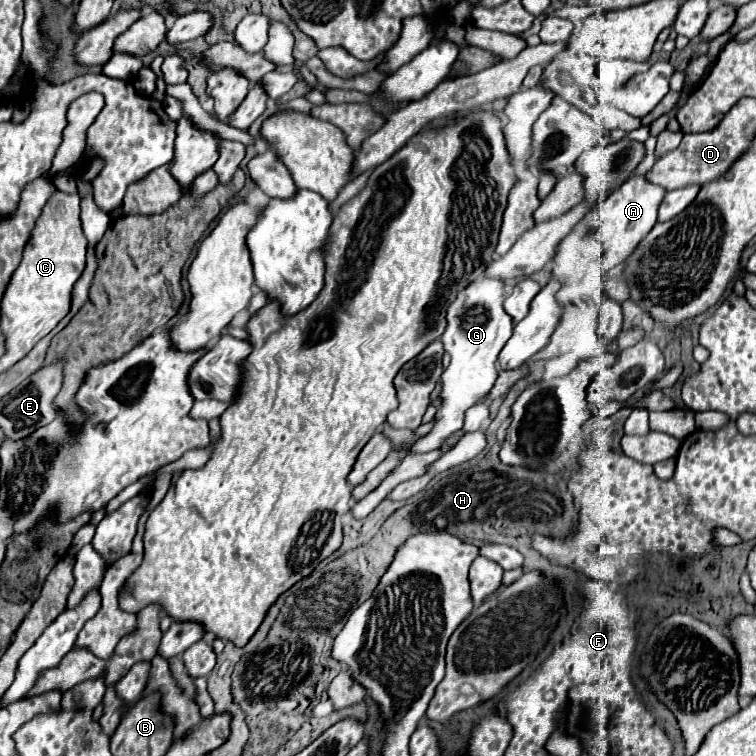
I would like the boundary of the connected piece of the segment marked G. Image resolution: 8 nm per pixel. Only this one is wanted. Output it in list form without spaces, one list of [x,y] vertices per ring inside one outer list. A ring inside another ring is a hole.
[[[482,276],[462,288],[454,302],[448,306],[448,326],[442,334],[444,350],[450,354],[450,366],[442,374],[442,408],[436,412],[436,426],[428,436],[420,438],[414,446],[416,452],[430,452],[440,448],[442,442],[456,430],[462,428],[464,412],[480,402],[496,382],[496,358],[504,348],[506,340],[512,336],[514,322],[504,310],[504,284],[502,280]]]

